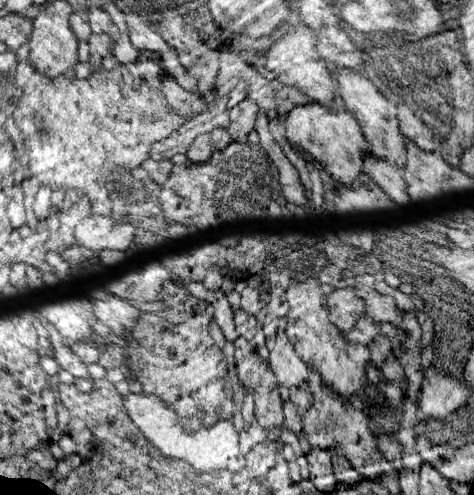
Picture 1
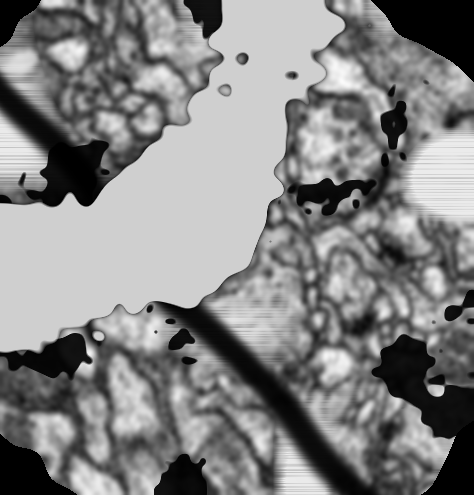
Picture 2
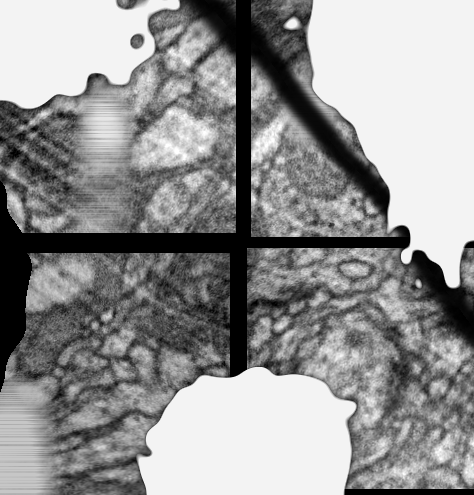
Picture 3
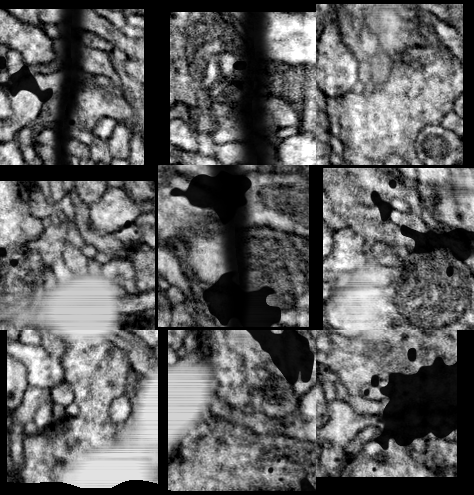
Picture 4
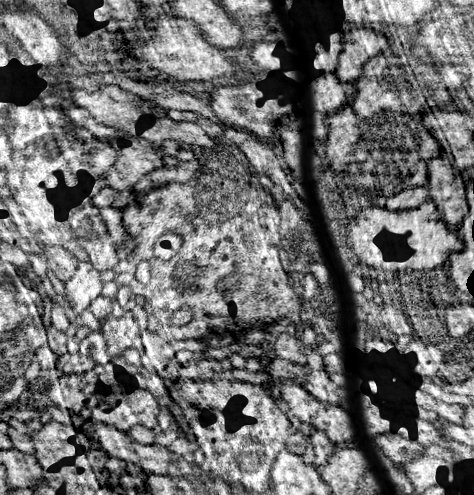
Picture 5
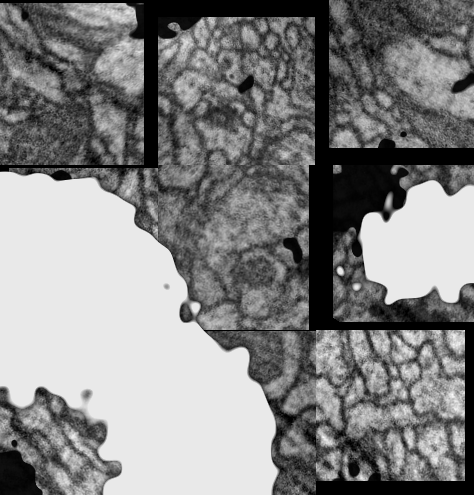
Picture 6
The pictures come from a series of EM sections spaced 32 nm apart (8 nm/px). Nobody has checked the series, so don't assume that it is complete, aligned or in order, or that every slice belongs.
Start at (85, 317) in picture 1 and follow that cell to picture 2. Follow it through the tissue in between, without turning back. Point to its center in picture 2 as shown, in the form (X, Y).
(402, 223)

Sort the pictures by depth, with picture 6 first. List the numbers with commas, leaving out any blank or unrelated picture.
6, 5, 4, 3, 2, 1

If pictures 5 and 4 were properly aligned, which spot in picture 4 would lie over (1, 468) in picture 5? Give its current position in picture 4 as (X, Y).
(25, 362)

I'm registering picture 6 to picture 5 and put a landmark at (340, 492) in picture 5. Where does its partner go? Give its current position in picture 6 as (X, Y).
(349, 433)

